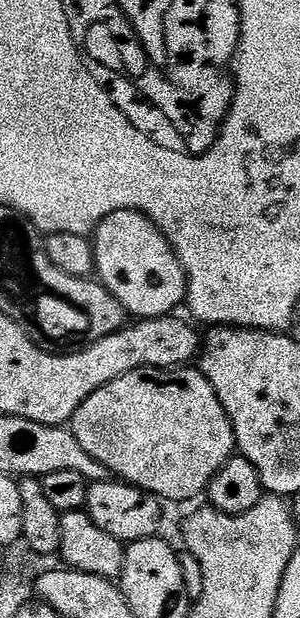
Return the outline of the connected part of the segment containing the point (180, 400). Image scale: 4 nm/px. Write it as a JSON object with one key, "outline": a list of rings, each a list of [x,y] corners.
{"outline":[[[193,366],[136,368],[119,378],[115,378],[111,382],[107,382],[99,390],[95,390],[95,394],[88,396],[83,402],[83,406],[79,406],[79,410],[75,410],[71,421],[71,431],[73,437],[79,442],[79,446],[83,446],[83,450],[87,450],[87,454],[91,454],[91,458],[103,462],[103,466],[107,466],[114,477],[124,480],[127,484],[134,484],[137,488],[150,492],[153,496],[165,502],[168,502],[168,500],[193,500],[200,492],[202,495],[208,489],[211,481],[213,481],[213,475],[229,461],[229,457],[234,455],[235,452],[233,423],[229,421],[225,407],[219,402],[219,398],[215,394],[209,379]]]}

